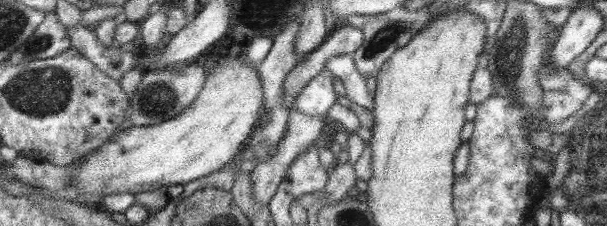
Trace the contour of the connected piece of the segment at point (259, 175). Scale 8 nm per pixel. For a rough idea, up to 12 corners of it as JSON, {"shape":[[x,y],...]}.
{"shape":[[287,109],[275,152],[249,173],[266,206],[286,169],[325,131],[323,116]]}

